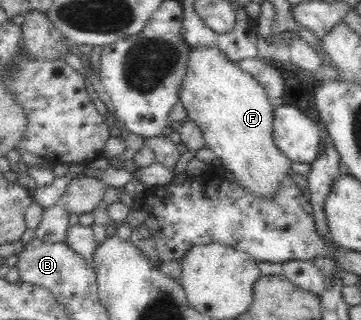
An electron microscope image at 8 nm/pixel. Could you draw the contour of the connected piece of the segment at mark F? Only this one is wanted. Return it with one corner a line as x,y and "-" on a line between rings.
191,48
190,50
190,62
188,75
184,78
183,86
180,89
180,101
182,105
186,108
188,112
188,120
196,122
200,129
202,130
204,139
205,139
205,147
210,150
210,152
214,153
213,156
216,158
220,158
220,162
223,167
232,174
232,178
234,178
234,182
240,185
240,188
243,188
246,192
249,192
252,196
256,198
263,198
264,200
272,200
272,198
276,198
278,196
278,192
282,190
282,184
284,182
290,181
290,174
293,172
292,170
292,161
284,155
279,147
276,146
275,140
273,139
273,119
275,112
275,104
267,96
267,93
264,91
264,88
252,78
252,76
244,73
244,71
240,71
238,68
238,63
230,62
217,48

